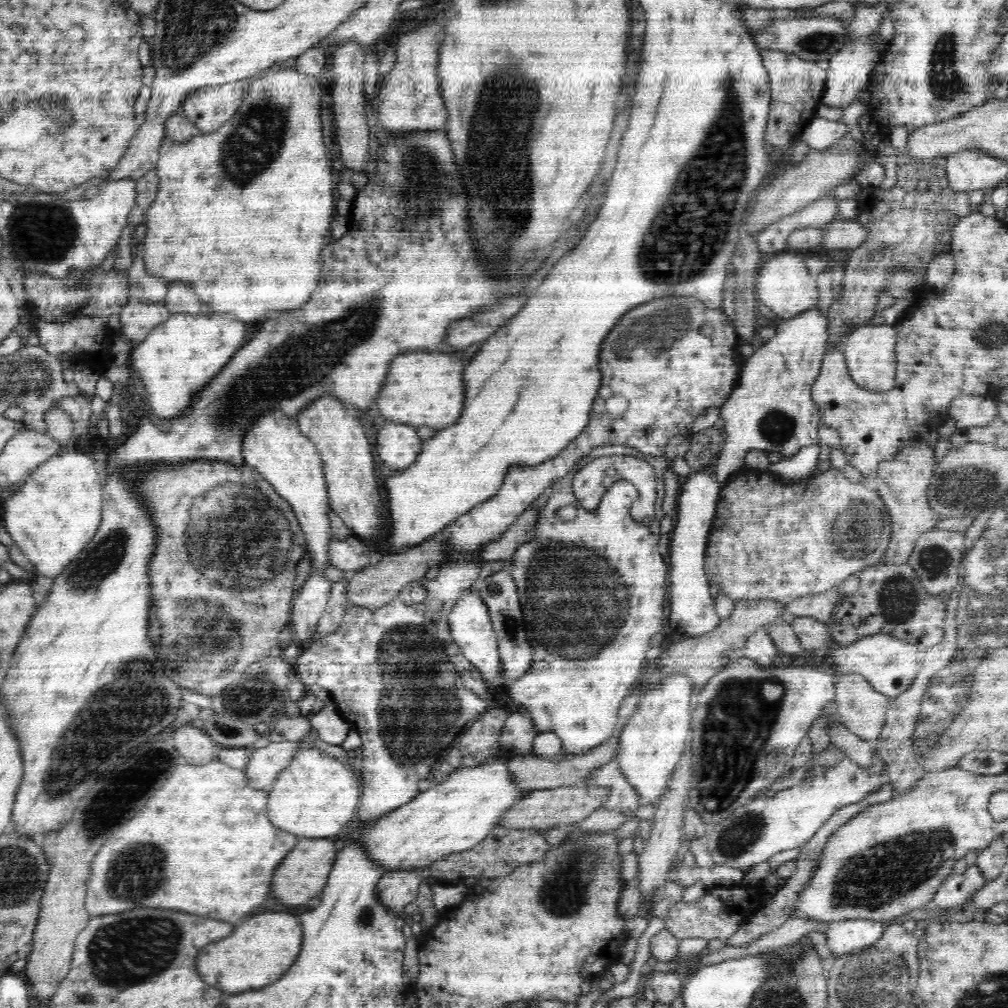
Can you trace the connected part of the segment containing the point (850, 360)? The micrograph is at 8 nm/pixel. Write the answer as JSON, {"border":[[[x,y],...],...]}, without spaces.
{"border":[[[864,324],[846,336],[842,353],[850,379],[867,391],[888,392],[894,389],[897,377],[897,332],[893,325]]]}

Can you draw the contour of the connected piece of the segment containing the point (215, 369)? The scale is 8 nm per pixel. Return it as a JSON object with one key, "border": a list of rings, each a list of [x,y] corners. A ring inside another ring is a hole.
{"border":[[[171,314],[166,322],[155,326],[141,342],[133,345],[128,365],[133,378],[139,378],[144,385],[146,401],[150,404],[153,414],[162,420],[174,420],[176,416],[186,414],[192,408],[196,394],[230,362],[236,350],[244,344],[244,324],[234,320],[232,316],[198,316],[198,314]]]}

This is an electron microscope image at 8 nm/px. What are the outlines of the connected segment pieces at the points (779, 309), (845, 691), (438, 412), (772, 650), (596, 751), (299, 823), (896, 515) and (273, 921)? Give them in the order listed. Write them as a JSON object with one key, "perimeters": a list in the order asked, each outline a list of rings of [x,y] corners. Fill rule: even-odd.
{"perimeters":[[[[779,252],[780,256],[774,256],[760,267],[756,280],[756,296],[759,302],[768,307],[777,320],[791,319],[794,316],[816,307],[818,304],[818,288],[816,279],[808,271],[804,258],[790,252]]],[[[839,674],[835,684],[834,710],[850,732],[864,740],[874,742],[884,729],[886,712],[890,701],[885,694],[876,692],[870,683],[859,674]]],[[[416,352],[390,362],[384,386],[376,397],[378,414],[388,421],[443,429],[454,424],[464,404],[464,362],[446,352]]],[[[766,628],[755,630],[748,638],[743,651],[743,656],[763,668],[770,668],[776,662],[784,662],[786,657],[777,650],[777,646],[771,640],[769,631]]],[[[614,735],[587,753],[578,756],[563,756],[558,761],[556,759],[546,760],[532,755],[514,756],[507,759],[506,763],[511,781],[518,787],[518,790],[554,789],[581,784],[594,768],[608,764],[612,758],[616,758],[616,750],[618,750],[618,737]]],[[[304,744],[268,792],[268,818],[274,826],[306,839],[326,839],[354,818],[360,786],[354,772],[320,749]]],[[[908,439],[893,459],[883,460],[877,468],[877,492],[888,509],[891,528],[890,544],[883,556],[884,564],[904,564],[914,550],[916,541],[923,532],[932,530],[936,526],[936,512],[929,505],[927,488],[935,466],[933,445]]],[[[262,912],[252,916],[232,934],[236,936],[222,938],[212,946],[202,948],[196,958],[196,968],[202,980],[232,994],[272,984],[294,964],[302,948],[302,926],[292,914],[286,912]]]]}

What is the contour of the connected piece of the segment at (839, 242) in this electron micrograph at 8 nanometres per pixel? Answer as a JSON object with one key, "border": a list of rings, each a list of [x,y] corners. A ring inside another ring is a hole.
{"border":[[[837,217],[822,227],[823,230],[826,230],[822,247],[828,252],[844,252],[859,248],[868,238],[867,228],[862,226],[855,218]]]}

